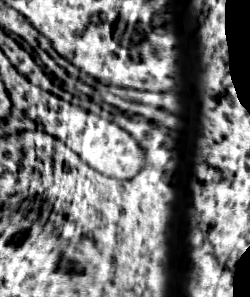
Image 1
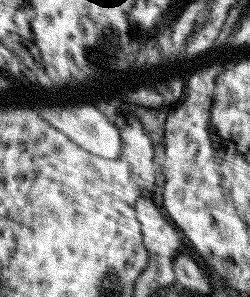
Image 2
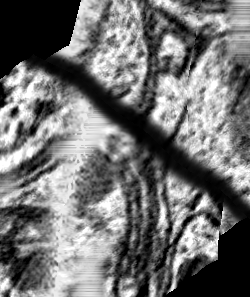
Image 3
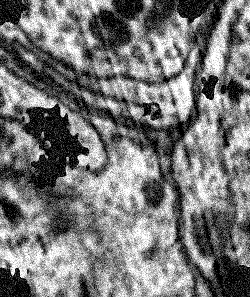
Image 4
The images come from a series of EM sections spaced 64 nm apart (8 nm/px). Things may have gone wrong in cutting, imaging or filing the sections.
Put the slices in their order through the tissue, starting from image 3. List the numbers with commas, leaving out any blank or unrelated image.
3, 2, 1, 4

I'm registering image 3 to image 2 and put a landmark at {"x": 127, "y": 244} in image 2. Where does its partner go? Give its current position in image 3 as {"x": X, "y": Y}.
{"x": 207, "y": 68}

